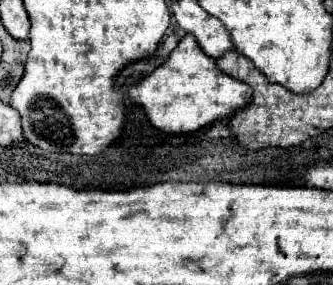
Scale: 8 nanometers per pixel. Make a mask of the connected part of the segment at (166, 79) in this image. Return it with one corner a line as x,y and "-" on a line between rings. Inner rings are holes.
186,34
178,42
176,50
162,66
138,84
130,86
128,94
146,110
148,120
168,134
196,132
204,126
212,126
218,120
232,118
238,110
252,102
252,88
224,74
216,66
216,60
208,58
204,50
200,50
200,44
192,38
192,34

